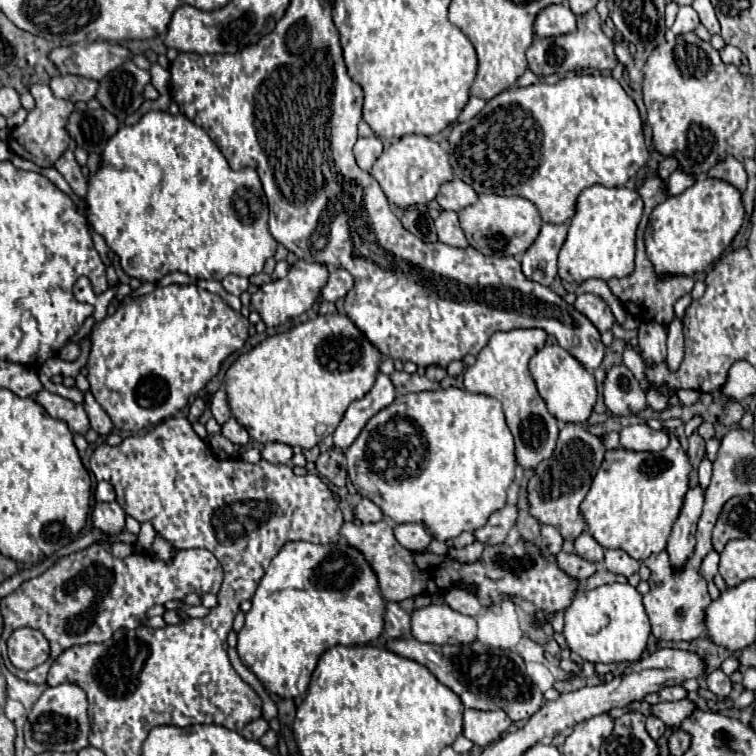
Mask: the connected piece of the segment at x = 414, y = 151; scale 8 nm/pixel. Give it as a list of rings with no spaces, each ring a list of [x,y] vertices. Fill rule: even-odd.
[[[416,134],[402,136],[398,142],[390,144],[382,152],[382,156],[376,160],[370,174],[378,180],[388,202],[402,210],[410,206],[418,206],[418,204],[428,204],[430,200],[436,198],[440,186],[452,180],[452,168],[448,162],[448,154],[438,146],[438,142],[426,136],[416,136]],[[406,172],[408,172],[408,178],[406,178]]]

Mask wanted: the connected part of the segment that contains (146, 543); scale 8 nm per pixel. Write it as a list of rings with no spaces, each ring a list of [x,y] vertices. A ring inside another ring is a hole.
[[[148,522],[142,524],[142,530],[140,530],[140,534],[134,542],[134,552],[150,552],[150,546],[152,546],[154,538],[156,538],[156,532],[154,532],[152,524],[148,524]]]

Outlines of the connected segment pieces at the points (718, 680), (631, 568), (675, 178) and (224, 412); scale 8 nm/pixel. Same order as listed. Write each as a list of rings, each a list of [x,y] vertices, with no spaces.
[[[714,670],[706,678],[706,684],[708,684],[708,690],[712,694],[716,694],[718,698],[728,698],[730,692],[732,692],[732,682],[730,682],[730,678],[722,670]]]
[[[606,550],[606,558],[604,558],[604,568],[614,572],[614,574],[624,574],[626,578],[630,578],[632,574],[638,572],[640,562],[630,558],[624,550]]]
[[[676,170],[676,172],[672,172],[672,176],[666,180],[666,188],[668,188],[668,194],[670,194],[670,196],[678,196],[678,194],[682,194],[686,188],[690,188],[694,182],[696,182],[696,178],[688,176],[688,174],[682,172],[682,170]]]
[[[220,388],[212,398],[212,414],[214,414],[218,424],[226,424],[230,420],[230,416],[232,416],[232,410],[230,410],[230,404],[228,404],[224,388]]]

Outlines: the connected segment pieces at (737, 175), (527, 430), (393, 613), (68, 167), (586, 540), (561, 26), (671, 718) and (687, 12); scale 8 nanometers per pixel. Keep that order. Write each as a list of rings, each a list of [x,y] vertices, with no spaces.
[[[728,156],[726,160],[722,160],[722,162],[720,162],[720,164],[716,164],[714,168],[710,168],[708,176],[710,176],[710,178],[726,180],[726,182],[734,184],[740,192],[744,192],[744,190],[746,190],[746,180],[748,180],[746,170],[744,170],[742,162],[740,162],[740,160],[736,160],[734,156]]]
[[[538,328],[530,330],[510,330],[510,332],[496,332],[490,342],[480,350],[476,364],[464,370],[464,388],[468,392],[486,394],[502,402],[506,424],[516,442],[516,464],[524,470],[534,470],[542,460],[552,456],[558,440],[558,420],[548,412],[546,402],[538,394],[536,382],[530,376],[528,362],[530,358],[544,348],[546,332]]]
[[[388,602],[388,604],[386,604],[386,616],[384,616],[384,620],[386,620],[384,632],[386,632],[392,640],[410,636],[410,632],[412,632],[412,628],[410,628],[410,614],[406,614],[406,612],[400,608],[400,604]]]
[[[66,150],[66,152],[60,156],[60,160],[54,164],[54,168],[64,176],[64,180],[70,184],[72,192],[74,192],[78,198],[84,198],[84,196],[86,196],[86,178],[84,178],[82,168],[80,168],[80,164],[76,162],[72,150]]]
[[[582,532],[574,540],[574,548],[576,548],[578,556],[582,556],[586,560],[592,560],[592,562],[602,562],[602,558],[604,558],[604,548],[588,532]]]
[[[554,4],[544,8],[534,22],[534,32],[538,38],[562,36],[576,30],[576,16],[568,4]]]
[[[684,698],[680,702],[660,702],[660,704],[654,704],[654,706],[650,706],[650,712],[656,718],[660,718],[666,726],[680,726],[682,720],[692,714],[694,708],[696,706],[688,698]]]
[[[680,6],[678,10],[678,16],[676,16],[676,22],[672,26],[672,32],[674,34],[688,34],[692,30],[696,30],[696,26],[700,24],[698,16],[696,16],[696,10],[692,6]]]

